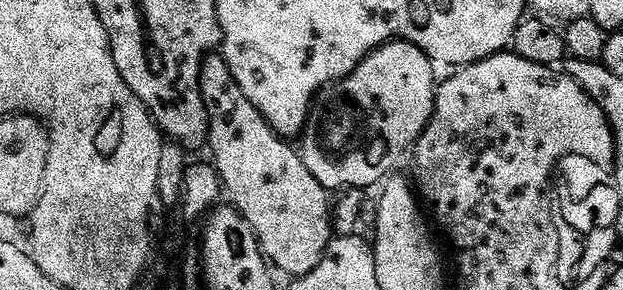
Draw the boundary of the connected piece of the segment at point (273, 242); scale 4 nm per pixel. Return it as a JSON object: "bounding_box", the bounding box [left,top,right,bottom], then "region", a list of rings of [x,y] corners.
{"bounding_box":[199,55,333,271],"region":[[[219,55],[203,58],[203,67],[199,71],[199,92],[208,111],[208,140],[211,147],[213,167],[219,176],[219,183],[225,197],[235,210],[247,220],[247,225],[259,240],[259,248],[268,262],[278,261],[283,269],[293,265],[293,245],[299,245],[295,265],[299,271],[312,269],[323,257],[333,237],[333,225],[329,220],[328,190],[322,183],[309,175],[309,167],[300,159],[298,152],[284,138],[279,137],[274,129],[261,116],[258,109],[249,103],[247,97],[236,84],[226,61]]]}

